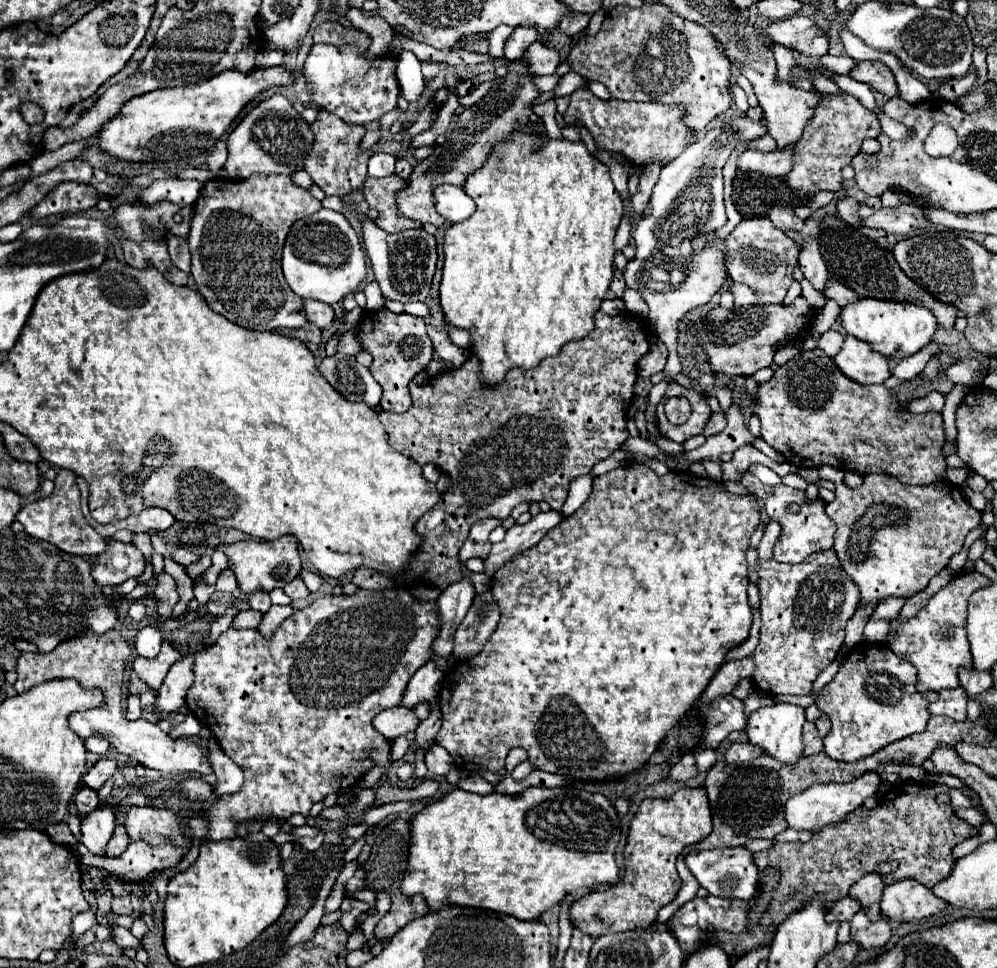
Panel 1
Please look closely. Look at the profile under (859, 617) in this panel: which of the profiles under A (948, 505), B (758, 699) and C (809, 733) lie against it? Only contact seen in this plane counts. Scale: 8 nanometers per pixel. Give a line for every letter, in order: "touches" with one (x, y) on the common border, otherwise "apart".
A: touches (868, 603)
B: apart
C: apart

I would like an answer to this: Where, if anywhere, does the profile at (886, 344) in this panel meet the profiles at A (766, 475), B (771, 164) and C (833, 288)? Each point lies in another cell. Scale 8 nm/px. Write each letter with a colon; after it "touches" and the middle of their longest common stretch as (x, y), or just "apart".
A: apart
B: apart
C: touches (849, 303)

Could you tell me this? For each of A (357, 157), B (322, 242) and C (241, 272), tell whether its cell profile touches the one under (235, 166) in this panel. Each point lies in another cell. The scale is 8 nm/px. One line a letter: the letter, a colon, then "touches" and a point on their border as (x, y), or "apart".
A: touches (311, 147)
B: apart
C: touches (258, 174)

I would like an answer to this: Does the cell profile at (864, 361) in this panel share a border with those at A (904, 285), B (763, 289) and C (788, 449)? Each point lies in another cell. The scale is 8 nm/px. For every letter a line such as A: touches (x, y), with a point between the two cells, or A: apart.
A: apart
B: apart
C: touches (852, 379)

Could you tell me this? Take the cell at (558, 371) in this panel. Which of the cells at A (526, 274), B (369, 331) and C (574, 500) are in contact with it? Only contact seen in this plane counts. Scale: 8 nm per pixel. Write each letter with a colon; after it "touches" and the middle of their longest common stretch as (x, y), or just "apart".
A: touches (533, 367)
B: touches (407, 409)
C: touches (568, 488)

